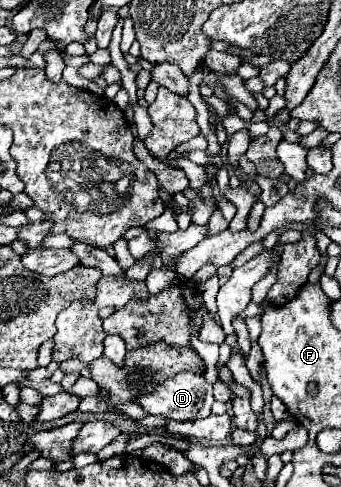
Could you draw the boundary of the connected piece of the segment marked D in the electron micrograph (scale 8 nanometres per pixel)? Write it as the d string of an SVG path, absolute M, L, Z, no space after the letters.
M178 373L156 387L154 393L142 395L138 403L150 413L176 421L194 421L210 415L214 403L212 385L204 375Z

